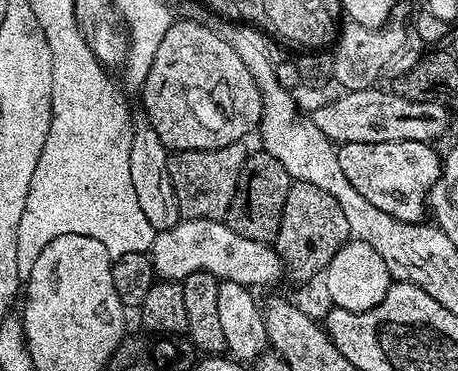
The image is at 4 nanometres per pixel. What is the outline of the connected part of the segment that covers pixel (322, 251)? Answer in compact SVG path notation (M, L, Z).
M292 181L289 196L285 196L285 212L281 212L281 228L273 243L288 279L291 277L295 282L307 282L318 274L320 277L351 235L349 220L345 220L341 204L337 204L325 188Z

